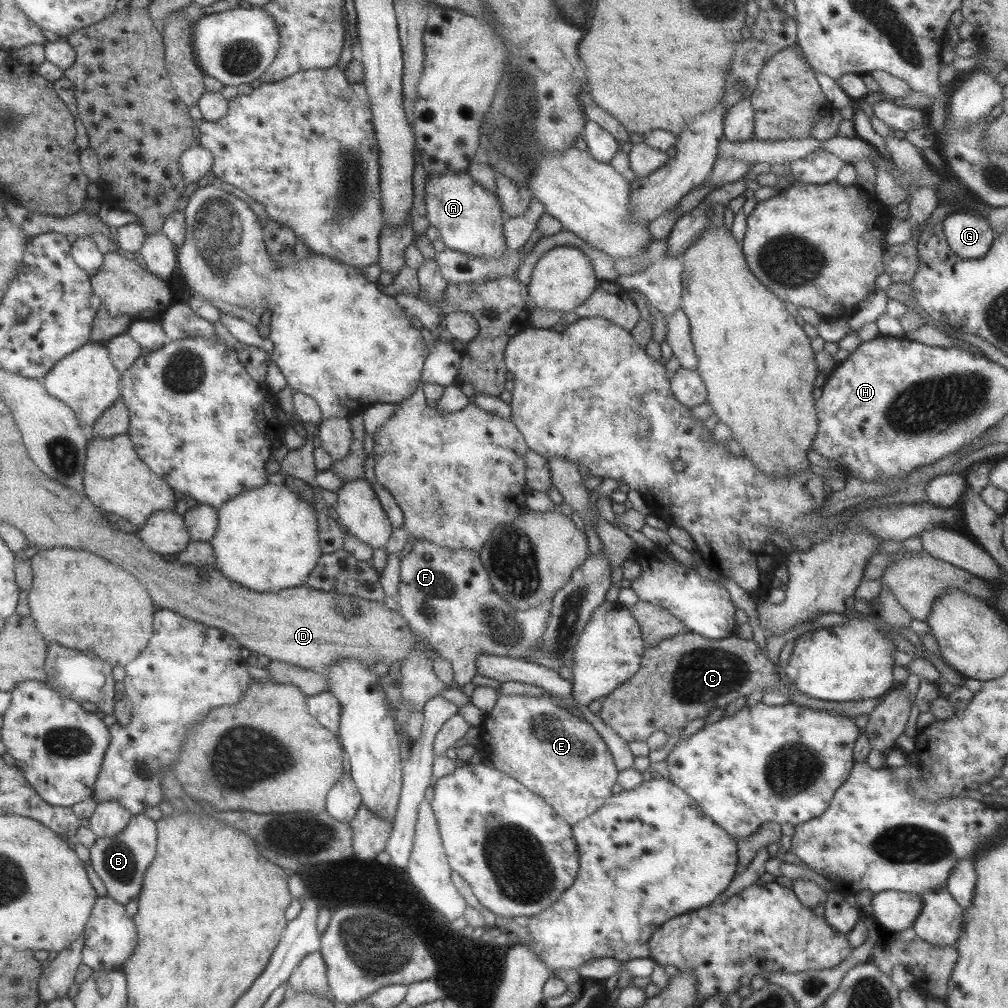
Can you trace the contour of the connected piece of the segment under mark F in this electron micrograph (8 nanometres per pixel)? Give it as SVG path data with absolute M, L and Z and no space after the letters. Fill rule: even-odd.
M412 540L412 543L406 548L407 552L400 555L400 580L395 598L399 606L399 614L406 620L412 632L421 632L427 638L435 654L447 658L452 666L455 684L461 688L477 674L475 658L479 654L491 654L525 661L525 656L531 650L535 650L545 630L547 614L551 608L550 601L527 610L514 609L491 588L487 571L483 568L477 551L451 550L427 540Z

